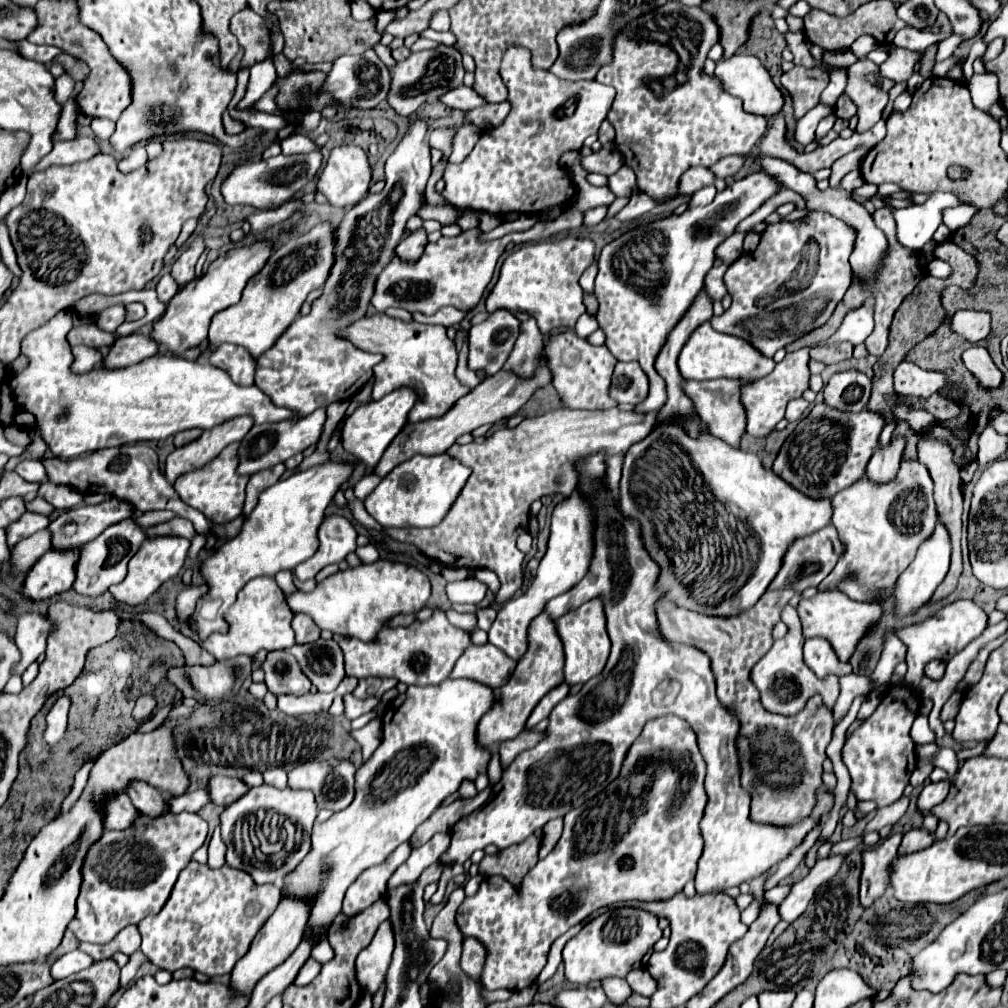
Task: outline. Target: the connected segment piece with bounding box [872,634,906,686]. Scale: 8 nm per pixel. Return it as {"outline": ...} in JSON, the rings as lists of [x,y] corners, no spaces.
{"outline":[[[888,634],[886,642],[884,642],[882,658],[880,658],[880,662],[872,674],[872,680],[876,680],[876,686],[886,686],[894,668],[900,662],[904,662],[904,658],[906,658],[906,646],[894,634]]]}

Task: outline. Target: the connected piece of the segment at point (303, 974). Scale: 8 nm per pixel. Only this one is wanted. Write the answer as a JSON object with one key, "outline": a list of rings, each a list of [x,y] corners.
{"outline":[[[310,957],[306,962],[304,962],[304,966],[302,966],[302,970],[298,972],[298,976],[296,976],[296,980],[294,980],[294,984],[298,984],[298,986],[306,986],[306,984],[310,984],[316,976],[318,976],[318,972],[320,972],[322,964],[317,962],[314,958]]]}

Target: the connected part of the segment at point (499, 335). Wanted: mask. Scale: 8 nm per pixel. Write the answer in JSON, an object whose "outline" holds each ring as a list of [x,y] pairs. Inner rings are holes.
{"outline":[[[508,310],[492,312],[482,324],[470,328],[470,370],[486,370],[488,376],[502,370],[520,334],[520,320]]]}

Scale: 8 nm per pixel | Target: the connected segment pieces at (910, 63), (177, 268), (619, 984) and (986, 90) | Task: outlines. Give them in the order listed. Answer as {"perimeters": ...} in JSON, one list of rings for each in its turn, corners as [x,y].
{"perimeters":[[[[892,48],[890,50],[890,58],[880,64],[880,70],[876,74],[868,74],[866,80],[870,84],[880,84],[882,78],[894,80],[898,82],[908,82],[910,76],[914,74],[914,64],[920,60],[918,52],[912,50],[904,50],[904,48]]],[[[196,238],[192,244],[190,244],[190,248],[188,250],[184,250],[180,256],[178,256],[178,260],[174,262],[174,266],[172,266],[172,278],[176,280],[176,284],[182,288],[182,286],[186,286],[186,284],[190,284],[190,282],[194,282],[194,266],[196,266],[196,262],[198,262],[198,258],[200,258],[200,254],[204,252],[204,240],[202,238]]],[[[604,978],[602,988],[604,988],[608,1000],[614,1004],[624,1004],[628,1000],[628,996],[632,994],[632,988],[622,978]]],[[[974,74],[972,80],[966,82],[970,88],[973,104],[990,114],[990,106],[1000,98],[998,78],[994,74]]]]}

